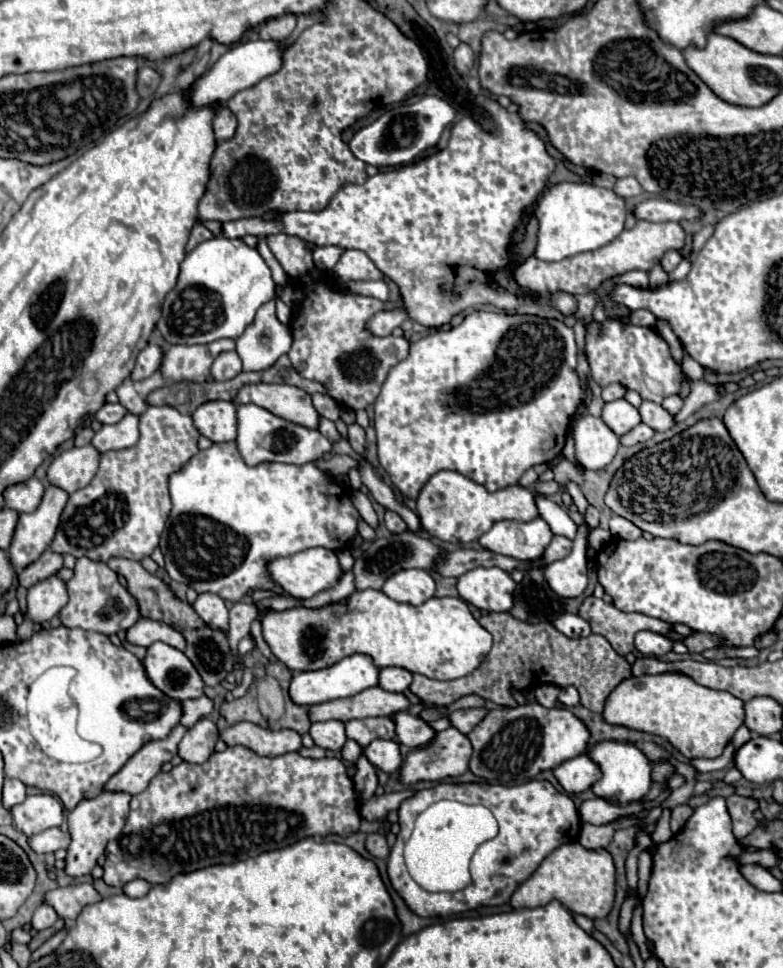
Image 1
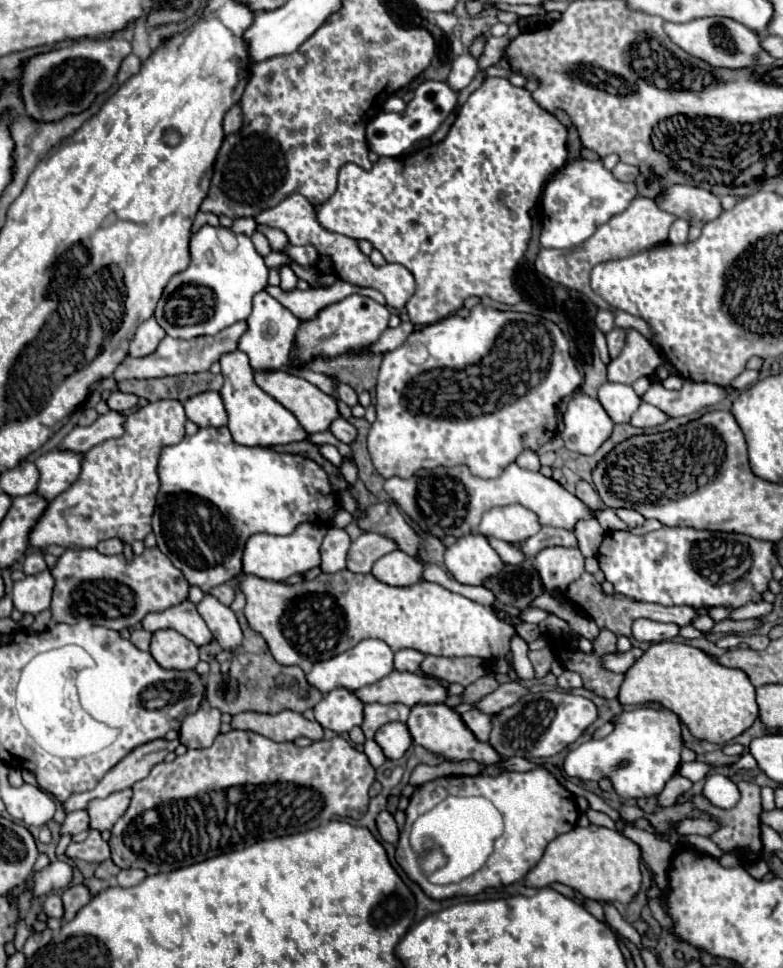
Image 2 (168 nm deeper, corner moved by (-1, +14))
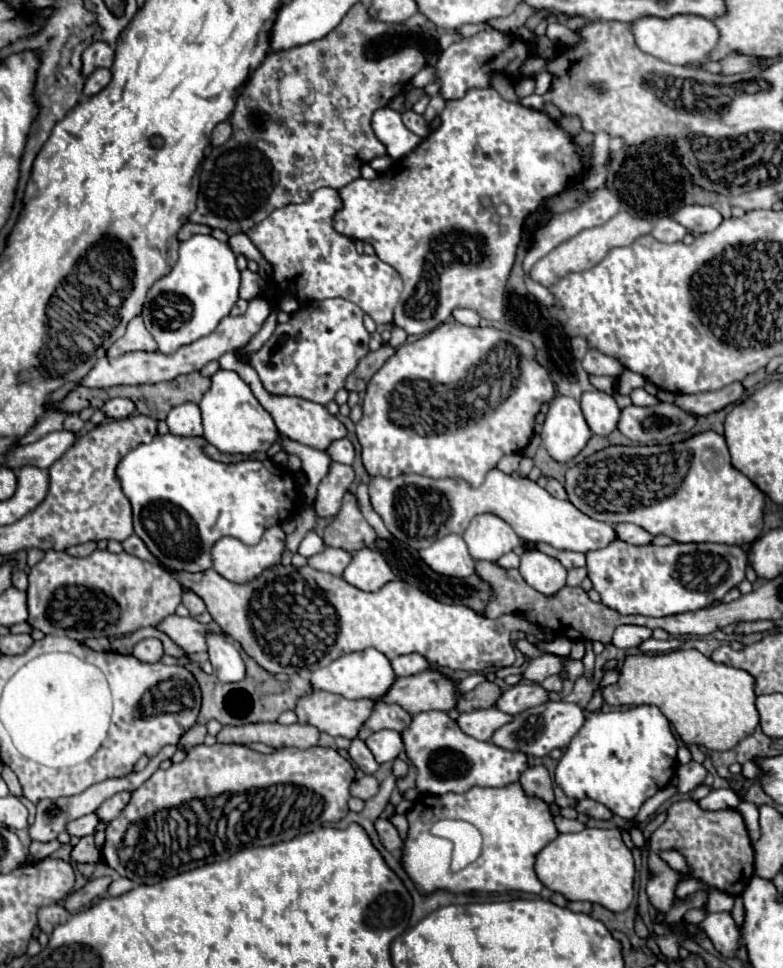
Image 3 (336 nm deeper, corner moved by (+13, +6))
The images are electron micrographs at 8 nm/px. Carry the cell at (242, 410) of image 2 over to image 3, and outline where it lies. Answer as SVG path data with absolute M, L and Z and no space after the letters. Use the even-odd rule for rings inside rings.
M219 369L211 377L211 381L213 381L211 389L199 403L205 441L215 445L221 453L243 453L243 455L257 451L265 453L279 435L273 417L261 407L261 403L255 399L251 389L241 381L241 377L237 377L237 373Z

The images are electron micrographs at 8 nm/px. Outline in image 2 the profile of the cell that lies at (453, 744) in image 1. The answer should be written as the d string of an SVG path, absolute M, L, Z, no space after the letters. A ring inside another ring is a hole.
M471 709L471 711L463 713L461 719L467 725L467 729L475 735L477 741L487 741L487 733L491 731L491 715L485 715L485 713L479 713L477 709Z

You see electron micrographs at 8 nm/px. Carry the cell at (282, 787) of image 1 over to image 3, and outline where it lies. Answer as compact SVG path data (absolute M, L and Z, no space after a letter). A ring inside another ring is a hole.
M197 745L187 751L185 761L171 765L167 771L157 769L141 789L133 791L123 813L109 823L101 853L107 865L121 877L137 885L153 885L195 867L229 859L241 849L289 841L297 835L317 831L325 823L343 819L349 813L347 801L353 779L355 769L351 761L329 747L309 747L305 751L289 747L263 755L243 745Z

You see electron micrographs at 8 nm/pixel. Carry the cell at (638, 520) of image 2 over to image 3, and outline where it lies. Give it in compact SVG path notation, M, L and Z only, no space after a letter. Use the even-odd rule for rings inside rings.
M621 523L621 525L613 525L617 529L617 535L621 541L627 541L631 545L649 545L651 543L651 533L647 533L645 529L637 527L637 525L629 525L629 523Z

